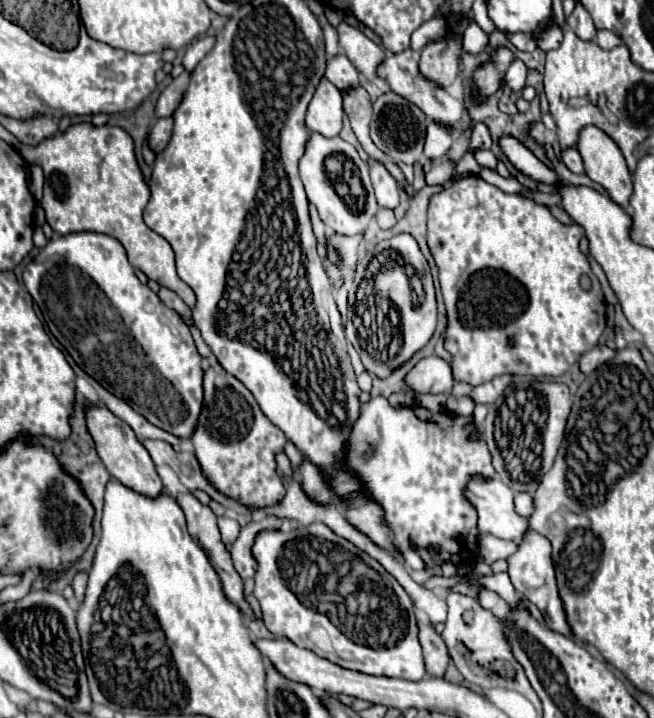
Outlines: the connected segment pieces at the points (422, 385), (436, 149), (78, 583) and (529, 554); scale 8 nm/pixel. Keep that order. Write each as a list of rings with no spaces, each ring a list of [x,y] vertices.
[[[435,355],[421,359],[405,375],[407,389],[415,391],[417,395],[421,395],[421,393],[449,393],[453,383],[455,381],[451,377],[449,363],[441,357],[435,357]]]
[[[429,123],[427,127],[427,139],[425,139],[425,157],[429,157],[433,163],[439,161],[441,157],[445,157],[449,153],[453,145],[453,137],[451,137],[451,131],[443,125],[437,125],[437,123]]]
[[[77,573],[75,575],[75,583],[73,583],[73,589],[75,589],[75,605],[79,607],[85,599],[85,585],[87,585],[87,573]]]
[[[527,529],[527,535],[523,535],[523,539],[517,543],[517,551],[507,557],[509,563],[509,577],[513,587],[523,593],[533,605],[537,605],[537,609],[543,613],[545,623],[551,631],[563,633],[563,635],[571,635],[571,629],[565,621],[565,611],[557,593],[557,583],[555,583],[555,569],[553,569],[553,561],[551,561],[551,541],[543,535],[539,535],[533,529]]]

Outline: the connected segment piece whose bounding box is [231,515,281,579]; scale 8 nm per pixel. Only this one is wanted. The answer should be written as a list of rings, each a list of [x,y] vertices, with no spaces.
[[[269,515],[265,517],[263,521],[257,521],[257,523],[249,523],[247,527],[241,529],[241,535],[239,539],[233,543],[231,547],[231,557],[233,557],[233,565],[237,565],[237,573],[247,579],[247,577],[253,577],[255,571],[257,571],[257,563],[255,563],[255,557],[251,555],[251,547],[253,547],[253,541],[255,541],[255,535],[259,535],[259,531],[265,531],[265,529],[281,529],[281,519],[275,517],[275,515]]]

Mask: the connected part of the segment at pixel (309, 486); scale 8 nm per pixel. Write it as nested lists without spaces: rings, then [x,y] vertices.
[[[307,459],[303,461],[303,465],[301,465],[301,469],[297,471],[297,475],[301,477],[301,483],[303,483],[303,491],[311,497],[311,499],[315,499],[315,501],[319,501],[319,503],[331,503],[335,497],[333,497],[333,493],[329,491],[329,487],[327,487],[327,483],[325,483],[325,477],[319,473],[319,469],[313,465],[313,463],[309,463]]]

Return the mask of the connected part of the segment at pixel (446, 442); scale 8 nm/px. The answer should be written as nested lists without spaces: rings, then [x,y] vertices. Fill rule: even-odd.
[[[375,397],[369,403],[365,403],[365,411],[361,419],[357,419],[357,425],[353,427],[349,469],[357,473],[357,477],[369,489],[373,499],[383,505],[385,521],[391,527],[395,541],[399,545],[417,543],[423,549],[443,551],[443,553],[449,553],[453,563],[469,563],[469,559],[473,559],[477,551],[477,543],[479,543],[477,517],[475,517],[477,513],[469,505],[469,501],[463,497],[463,487],[467,485],[469,475],[495,477],[489,449],[485,441],[477,437],[473,417],[459,417],[459,415],[453,417],[449,411],[431,413],[423,407],[395,409],[395,407],[389,407],[387,399]]]

